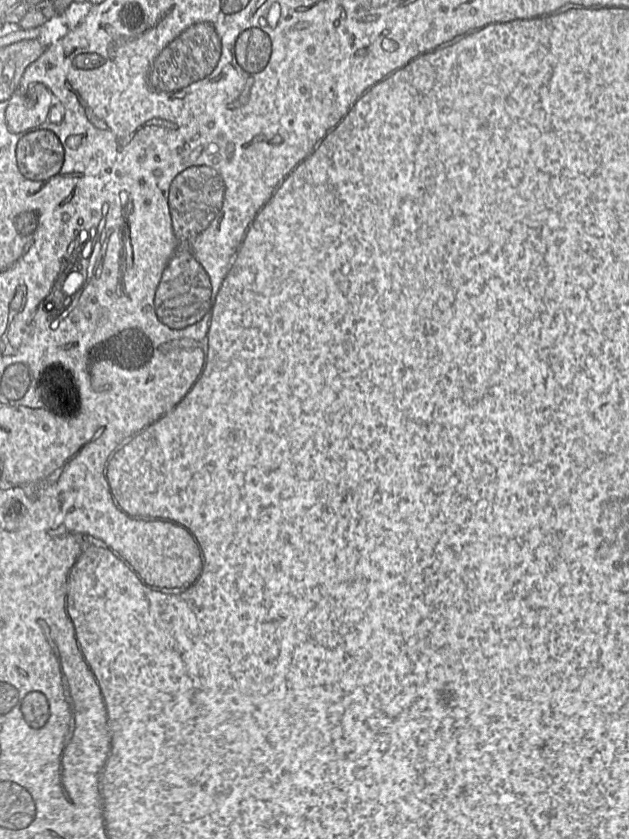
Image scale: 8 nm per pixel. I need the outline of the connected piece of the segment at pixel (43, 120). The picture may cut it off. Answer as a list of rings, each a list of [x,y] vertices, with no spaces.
[[[42,83],[28,86],[26,95],[17,96],[18,91],[10,97],[5,111],[5,118],[9,129],[14,133],[21,133],[39,125],[60,123],[63,119],[63,106],[58,98]]]

